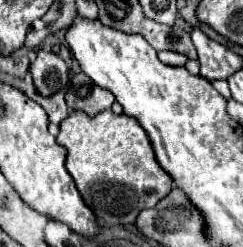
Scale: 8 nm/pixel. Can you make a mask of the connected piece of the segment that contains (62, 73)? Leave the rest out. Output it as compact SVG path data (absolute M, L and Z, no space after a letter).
M38 50L36 60L30 64L30 74L40 96L52 96L68 84L68 68L54 52Z

